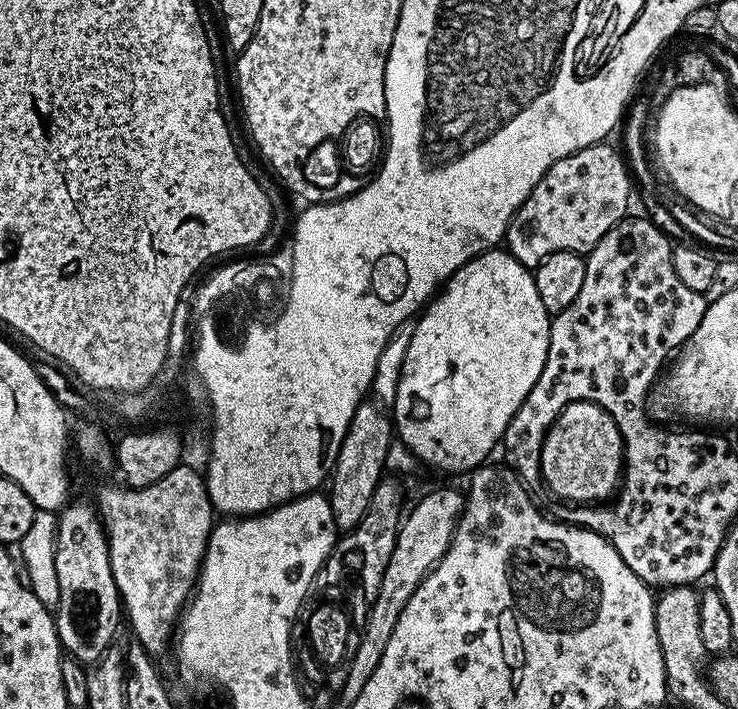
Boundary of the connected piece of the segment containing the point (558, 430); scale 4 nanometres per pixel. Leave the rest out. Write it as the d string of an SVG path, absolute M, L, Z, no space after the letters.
M573 397L564 401L560 408L551 412L550 418L546 420L543 435L540 436L535 491L540 494L548 492L548 500L552 504L574 506L579 502L589 502L598 506L609 503L618 488L617 481L612 481L611 440L614 440L614 429L610 418L606 418L604 414L604 404L601 404L600 400Z

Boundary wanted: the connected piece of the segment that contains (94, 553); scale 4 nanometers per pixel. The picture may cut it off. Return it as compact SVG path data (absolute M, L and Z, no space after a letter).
M69 503L58 516L54 565L60 602L54 619L61 649L81 664L93 666L113 647L116 627L120 620L122 624L122 601L110 566L108 536L97 509L88 504Z

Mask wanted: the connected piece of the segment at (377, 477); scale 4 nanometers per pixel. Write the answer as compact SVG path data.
M361 402L356 407L354 418L346 430L346 438L342 438L336 463L330 469L332 492L329 491L327 497L332 520L337 529L344 534L356 528L366 514L375 488L379 486L385 475L386 450L389 449L390 442L394 438L394 424L389 413L379 403L368 403Z

